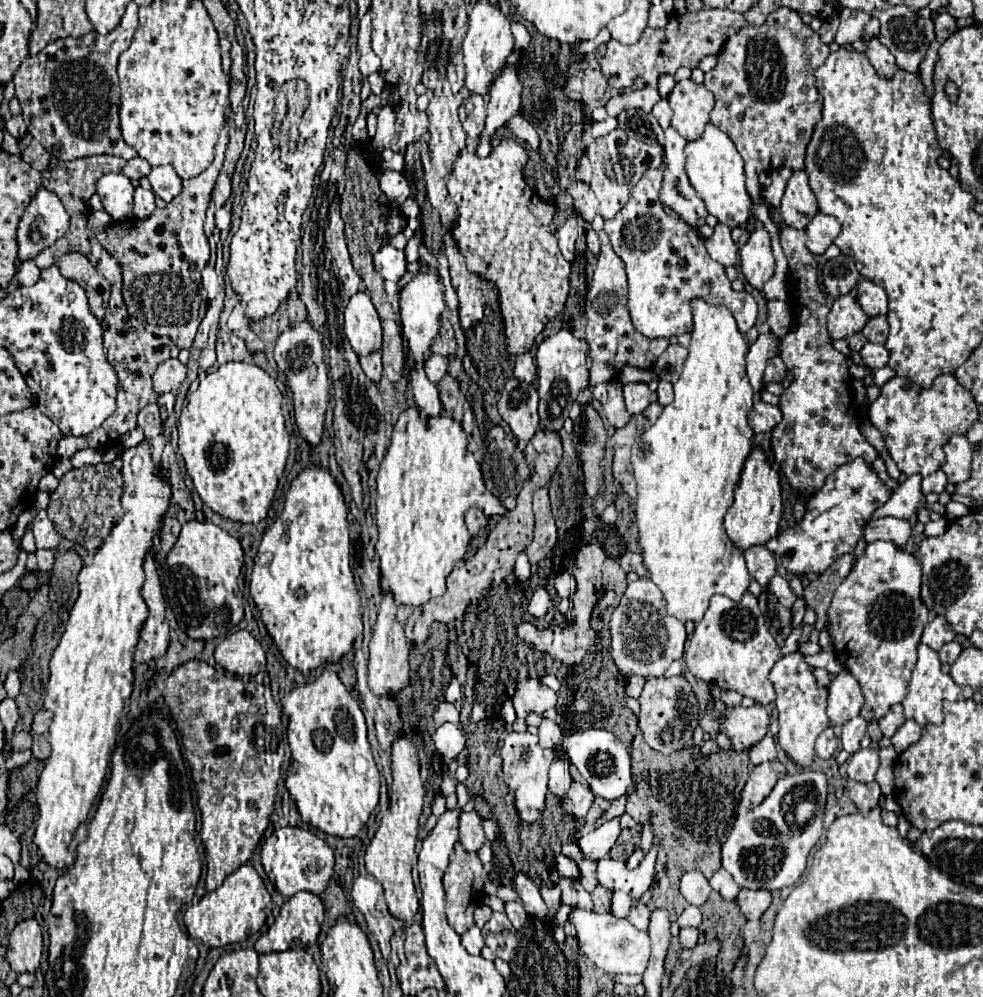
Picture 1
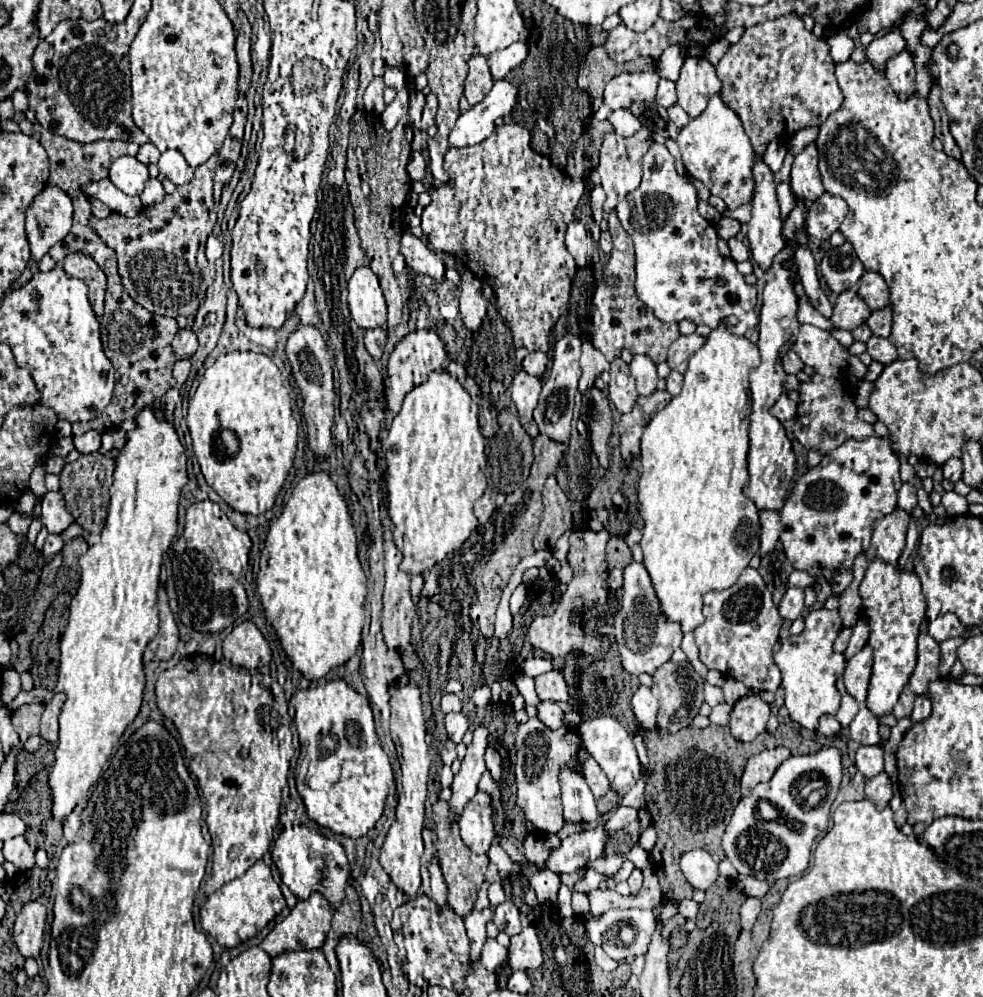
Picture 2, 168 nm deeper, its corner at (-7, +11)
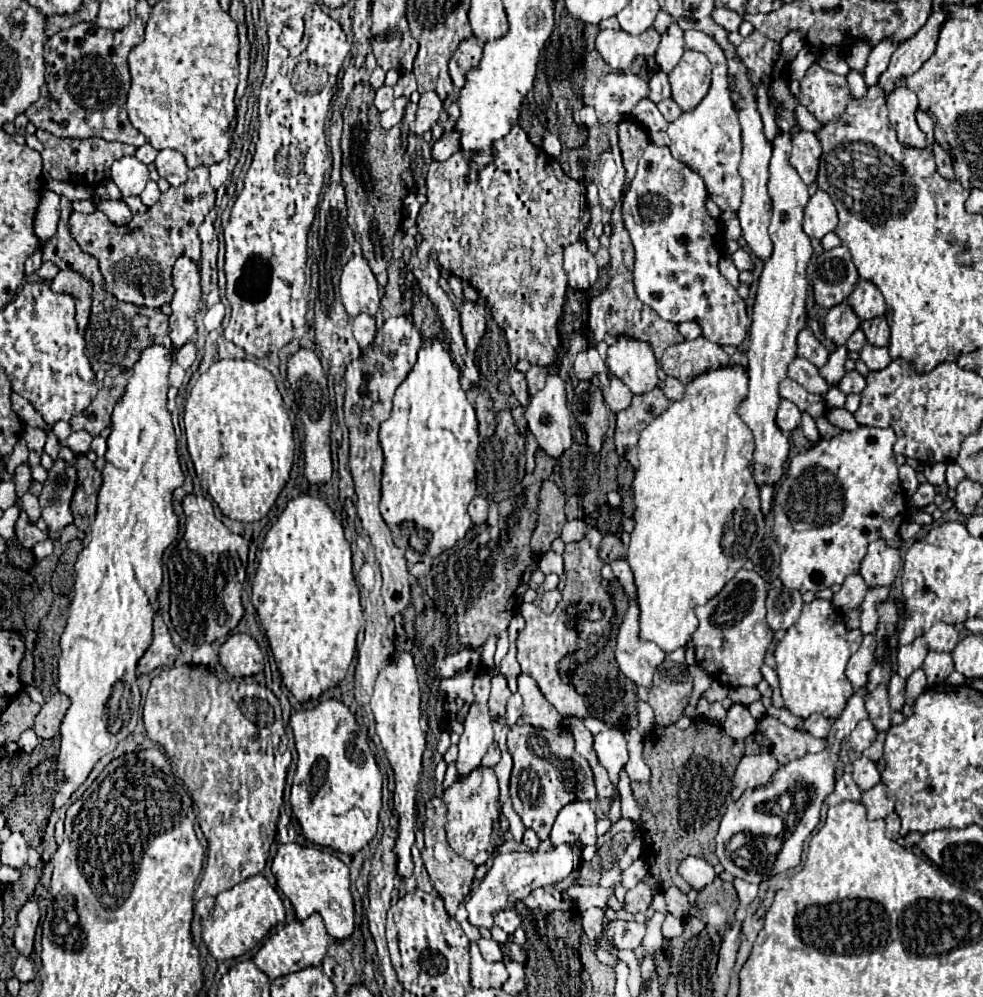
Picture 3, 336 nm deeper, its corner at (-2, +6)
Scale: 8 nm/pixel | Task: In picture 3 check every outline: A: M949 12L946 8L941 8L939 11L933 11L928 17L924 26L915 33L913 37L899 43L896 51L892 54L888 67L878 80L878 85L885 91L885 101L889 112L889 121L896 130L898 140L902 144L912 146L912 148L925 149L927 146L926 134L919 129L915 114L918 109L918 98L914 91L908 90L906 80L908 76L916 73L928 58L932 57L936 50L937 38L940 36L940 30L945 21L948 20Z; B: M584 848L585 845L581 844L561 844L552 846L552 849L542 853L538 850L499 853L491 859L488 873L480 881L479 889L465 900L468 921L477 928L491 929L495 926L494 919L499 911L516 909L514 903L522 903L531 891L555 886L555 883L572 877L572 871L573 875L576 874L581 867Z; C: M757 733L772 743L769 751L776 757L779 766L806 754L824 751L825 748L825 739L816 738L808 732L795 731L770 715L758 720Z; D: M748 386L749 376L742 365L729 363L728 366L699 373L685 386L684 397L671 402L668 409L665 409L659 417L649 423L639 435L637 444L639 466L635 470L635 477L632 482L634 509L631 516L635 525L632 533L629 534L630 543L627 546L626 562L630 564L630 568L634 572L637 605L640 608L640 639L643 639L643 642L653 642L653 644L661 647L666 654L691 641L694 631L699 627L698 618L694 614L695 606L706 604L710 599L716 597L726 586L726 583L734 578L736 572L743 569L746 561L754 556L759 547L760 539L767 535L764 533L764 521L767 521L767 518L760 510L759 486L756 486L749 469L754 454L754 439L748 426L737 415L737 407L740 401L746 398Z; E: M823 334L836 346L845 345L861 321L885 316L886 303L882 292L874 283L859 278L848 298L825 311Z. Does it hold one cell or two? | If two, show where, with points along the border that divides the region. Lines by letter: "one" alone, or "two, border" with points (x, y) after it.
A: two, border (906, 78), (902, 75), (894, 83), (894, 87), (885, 94)
B: one
C: one
D: one
E: two, border (847, 298), (849, 306), (861, 320)

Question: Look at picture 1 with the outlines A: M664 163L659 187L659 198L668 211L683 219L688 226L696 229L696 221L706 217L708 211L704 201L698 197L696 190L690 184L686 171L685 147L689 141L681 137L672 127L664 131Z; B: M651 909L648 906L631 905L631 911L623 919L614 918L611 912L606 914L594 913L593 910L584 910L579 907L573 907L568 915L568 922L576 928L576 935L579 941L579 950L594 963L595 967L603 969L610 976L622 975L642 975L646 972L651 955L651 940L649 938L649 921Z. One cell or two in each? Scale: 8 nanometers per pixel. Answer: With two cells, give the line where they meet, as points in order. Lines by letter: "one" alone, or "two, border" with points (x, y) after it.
A: one
B: two, border (625, 919), (629, 920), (639, 930), (648, 932)

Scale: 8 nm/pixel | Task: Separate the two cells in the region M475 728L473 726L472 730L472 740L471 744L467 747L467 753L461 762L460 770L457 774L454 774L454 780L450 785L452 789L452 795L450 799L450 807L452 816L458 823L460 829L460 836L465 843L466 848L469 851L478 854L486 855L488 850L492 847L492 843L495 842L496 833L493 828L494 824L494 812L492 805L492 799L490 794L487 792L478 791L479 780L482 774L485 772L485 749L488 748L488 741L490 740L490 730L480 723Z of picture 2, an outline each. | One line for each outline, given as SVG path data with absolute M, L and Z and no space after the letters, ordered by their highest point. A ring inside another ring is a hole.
M480 723L472 730L471 744L467 747L467 753L461 762L460 770L454 774L454 780L450 785L452 795L450 799L450 807L452 816L458 821L461 816L462 808L465 804L475 796L478 791L479 780L485 772L485 749L488 748L490 740L490 730Z
M477 791L462 808L461 816L458 816L457 823L463 843L469 851L478 855L488 854L496 839L491 800L487 792Z

